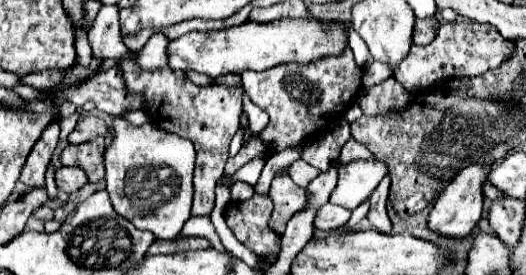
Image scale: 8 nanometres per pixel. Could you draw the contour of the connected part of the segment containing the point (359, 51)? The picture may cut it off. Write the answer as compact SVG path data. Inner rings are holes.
M343 21L344 31L346 31L346 37L348 37L348 47L354 51L354 57L356 57L356 63L360 63L360 67L366 67L372 59L370 59L370 51L366 47L366 43L352 31L352 25L350 21Z

